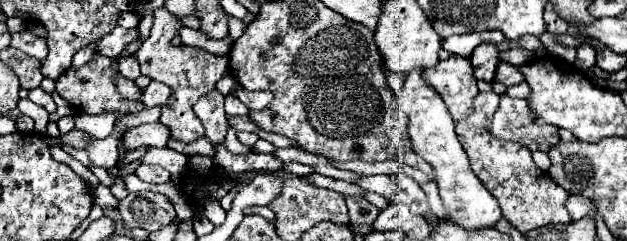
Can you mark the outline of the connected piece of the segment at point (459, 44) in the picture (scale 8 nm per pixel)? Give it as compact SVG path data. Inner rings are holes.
M477 32L477 34L461 34L461 36L449 36L449 40L443 40L443 48L449 50L451 54L469 58L471 52L483 44L483 42L493 42L493 44L501 44L505 40L505 36L501 36L501 32Z

